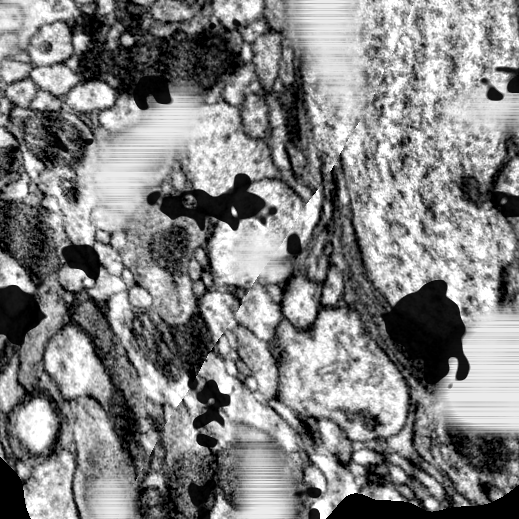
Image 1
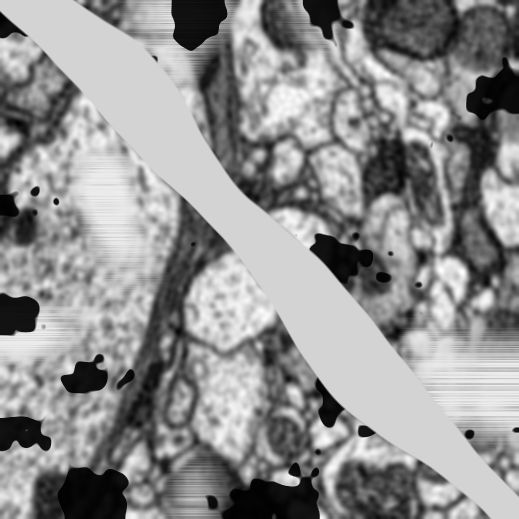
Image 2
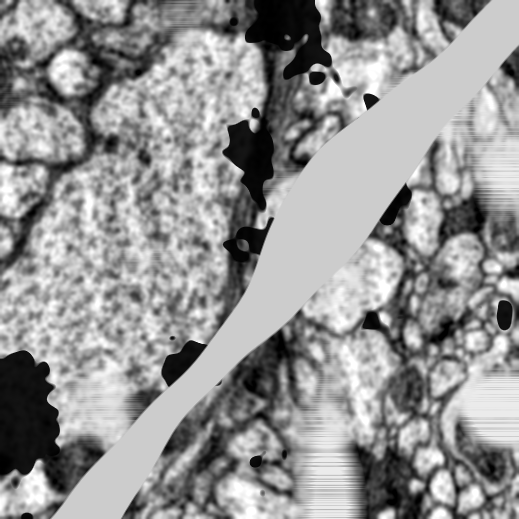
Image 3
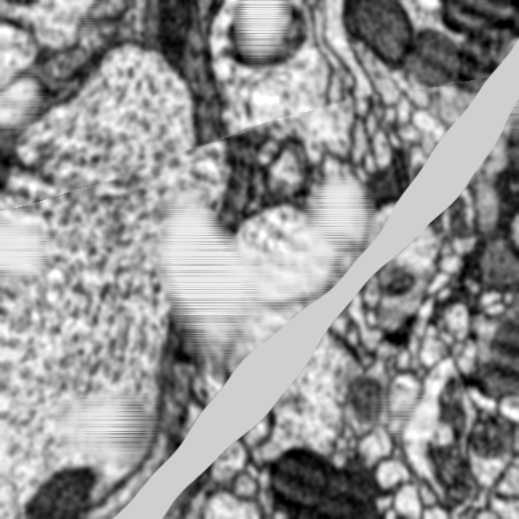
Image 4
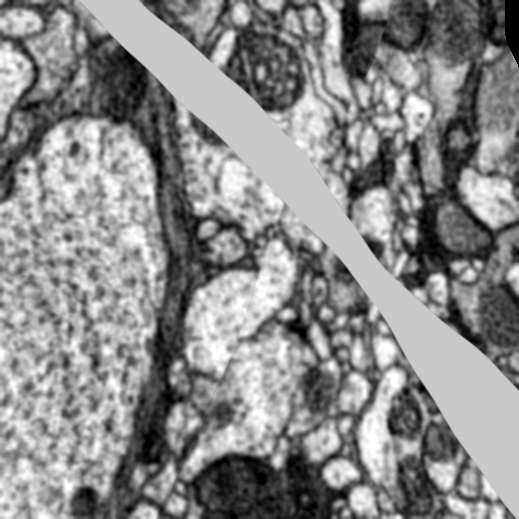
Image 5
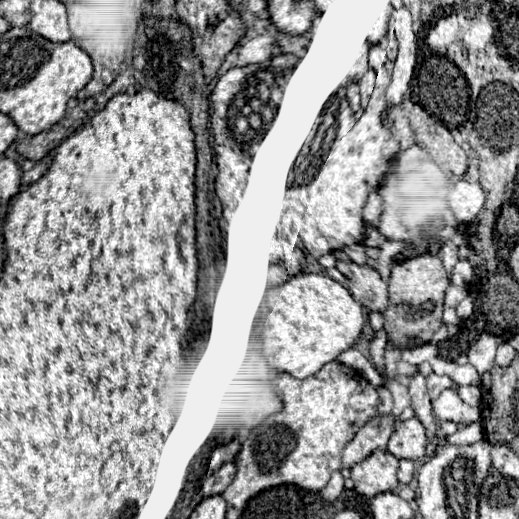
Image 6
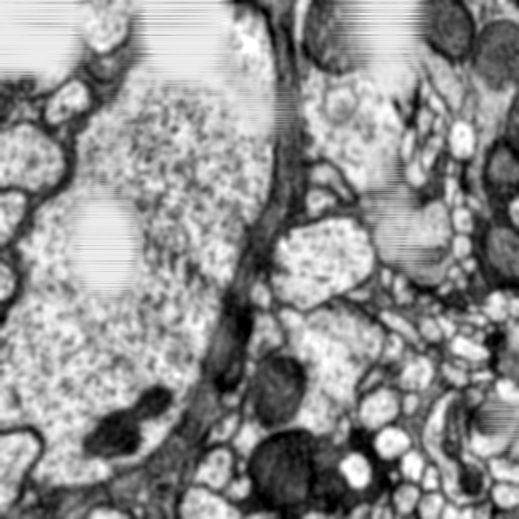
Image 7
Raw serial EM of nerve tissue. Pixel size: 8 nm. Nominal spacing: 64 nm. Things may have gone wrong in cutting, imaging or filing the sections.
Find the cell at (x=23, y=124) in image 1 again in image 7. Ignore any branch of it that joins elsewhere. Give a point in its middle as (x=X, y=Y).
(x=444, y=436)

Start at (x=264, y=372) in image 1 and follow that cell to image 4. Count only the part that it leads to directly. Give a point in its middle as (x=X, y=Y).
(x=360, y=143)

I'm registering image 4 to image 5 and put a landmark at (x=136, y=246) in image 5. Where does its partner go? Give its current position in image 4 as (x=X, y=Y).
(x=201, y=163)

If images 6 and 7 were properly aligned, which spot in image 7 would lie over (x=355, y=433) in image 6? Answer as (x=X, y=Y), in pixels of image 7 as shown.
(x=364, y=367)

